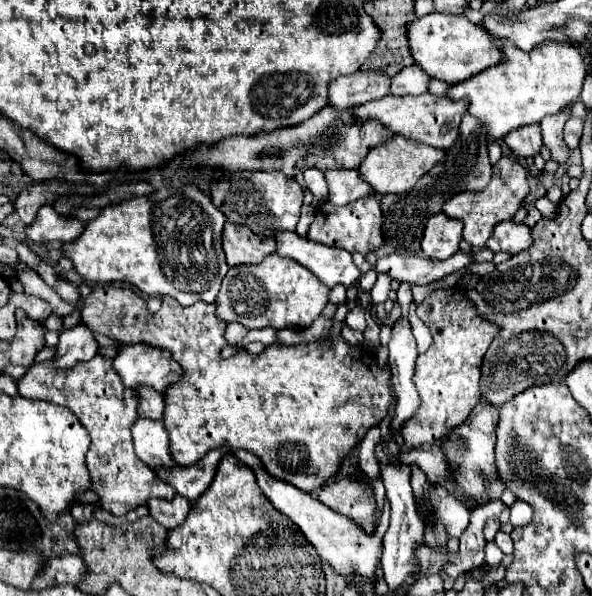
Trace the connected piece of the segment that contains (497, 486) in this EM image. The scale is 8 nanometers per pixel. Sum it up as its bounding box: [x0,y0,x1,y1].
[485,472,505,500]

